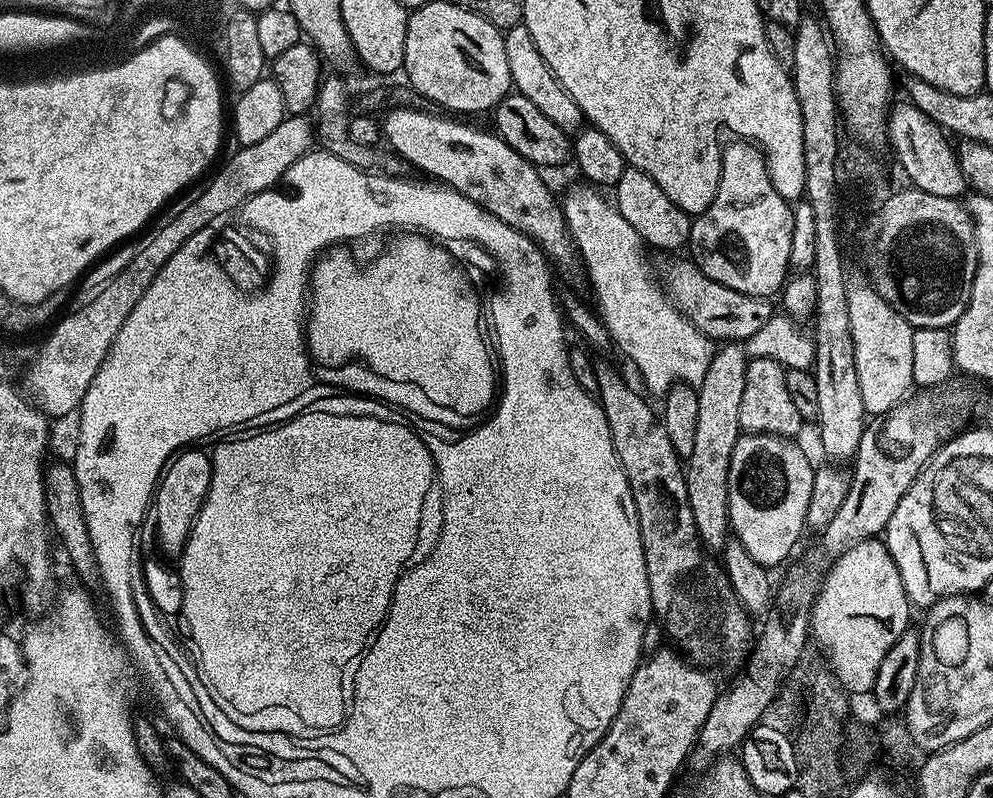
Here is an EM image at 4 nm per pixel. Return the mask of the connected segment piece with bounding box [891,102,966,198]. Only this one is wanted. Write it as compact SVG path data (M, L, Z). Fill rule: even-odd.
M910 102L908 107L904 108L904 144L895 144L891 151L915 187L926 194L956 198L961 195L960 191L965 191L964 175L960 173L957 155L953 148L951 150L948 146L943 135L945 136L943 129Z

